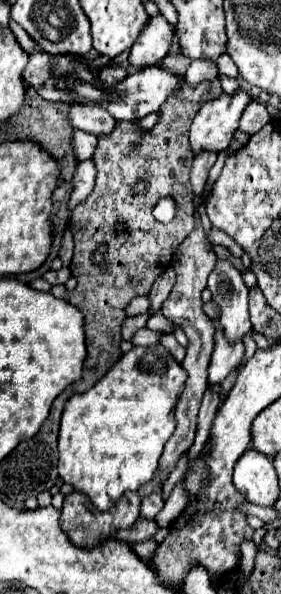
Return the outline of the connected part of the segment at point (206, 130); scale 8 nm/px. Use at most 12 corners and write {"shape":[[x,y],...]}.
{"shape":[[244,91],[202,105],[190,127],[190,147],[230,151]]}

